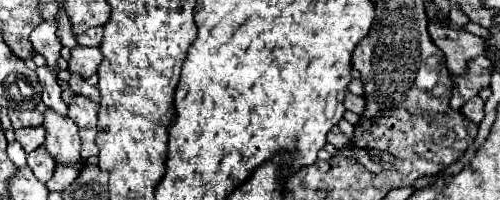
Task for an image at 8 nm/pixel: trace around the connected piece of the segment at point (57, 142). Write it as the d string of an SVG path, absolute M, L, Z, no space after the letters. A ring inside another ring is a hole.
M45 109L45 149L55 157L57 163L77 163L81 161L79 149L81 149L81 139L77 125L67 117L59 115L53 109Z

